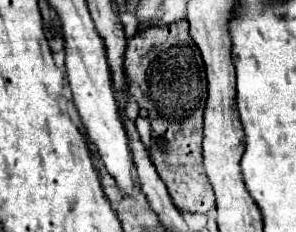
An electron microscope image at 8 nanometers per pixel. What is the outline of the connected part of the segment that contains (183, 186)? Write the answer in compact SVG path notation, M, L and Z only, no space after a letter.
M188 21L140 29L124 53L126 93L148 111L152 127L150 159L166 183L180 213L208 215L216 209L212 187L202 169L202 113L206 101L206 71L200 49L190 37Z

